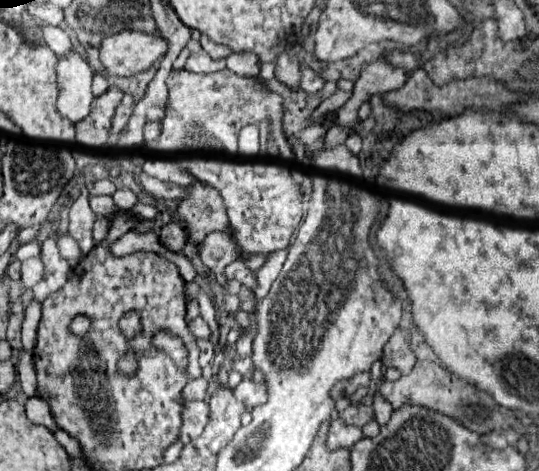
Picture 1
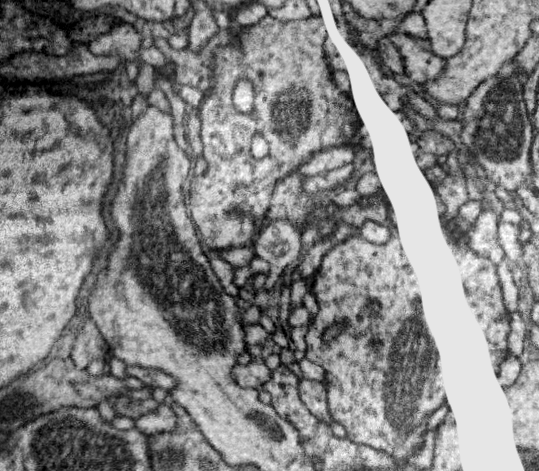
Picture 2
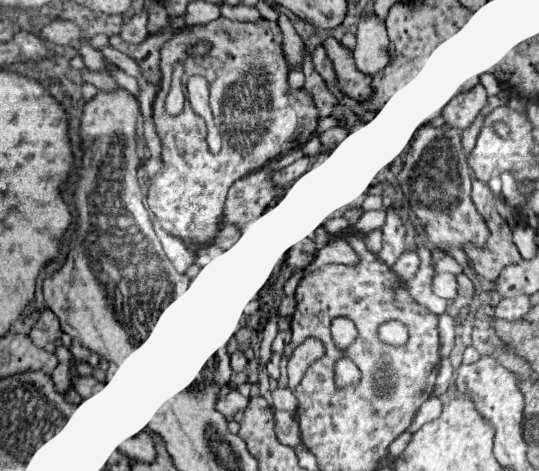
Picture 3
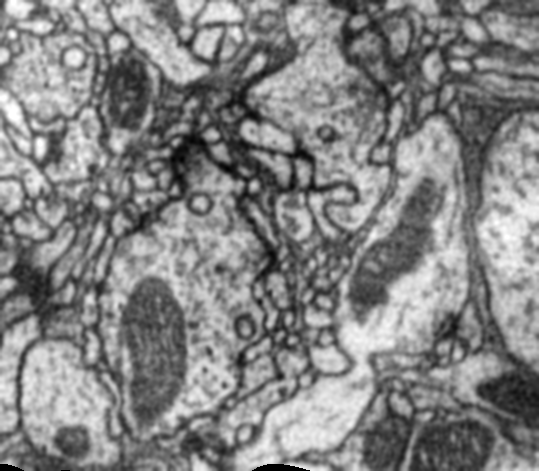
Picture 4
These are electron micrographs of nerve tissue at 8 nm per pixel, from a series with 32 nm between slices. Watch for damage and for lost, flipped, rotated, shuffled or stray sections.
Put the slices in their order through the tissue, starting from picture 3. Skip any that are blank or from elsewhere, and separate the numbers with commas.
3, 1, 2, 4

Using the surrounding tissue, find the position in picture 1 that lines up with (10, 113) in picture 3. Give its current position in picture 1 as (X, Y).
(430, 167)

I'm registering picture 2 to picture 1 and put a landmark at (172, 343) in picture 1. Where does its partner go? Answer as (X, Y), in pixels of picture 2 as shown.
(333, 328)

